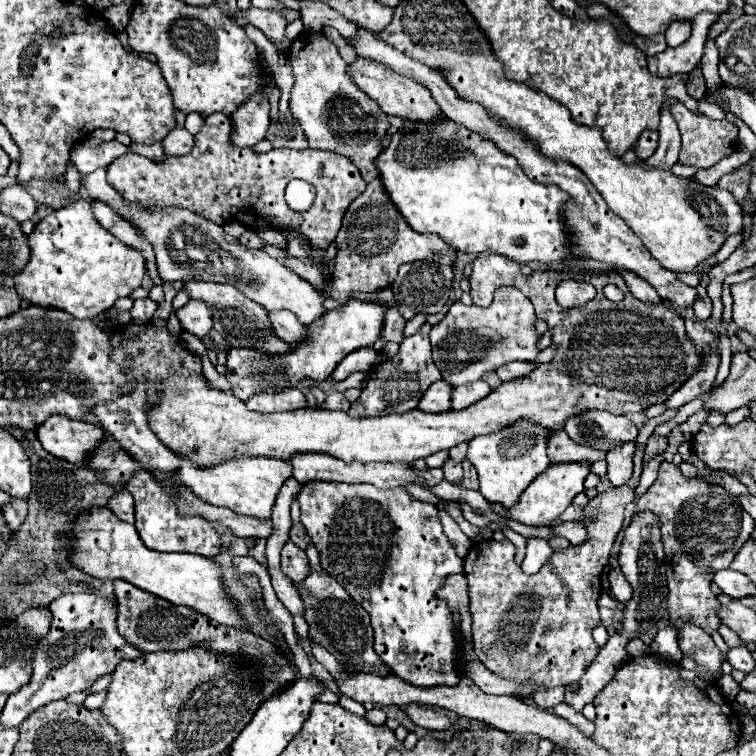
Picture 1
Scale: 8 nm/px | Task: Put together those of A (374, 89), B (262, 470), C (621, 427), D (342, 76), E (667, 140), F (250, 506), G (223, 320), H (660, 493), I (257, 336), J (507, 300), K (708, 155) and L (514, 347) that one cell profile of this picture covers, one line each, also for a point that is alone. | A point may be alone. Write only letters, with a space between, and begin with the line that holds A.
A
B F
C
D
E
G I
H
J L
K

